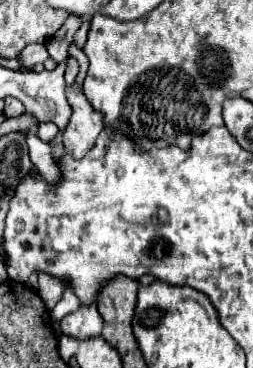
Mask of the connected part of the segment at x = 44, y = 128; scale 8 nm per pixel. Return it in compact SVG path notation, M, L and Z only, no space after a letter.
M40 123L38 125L38 137L44 141L44 143L50 143L58 133L58 127L54 123Z

